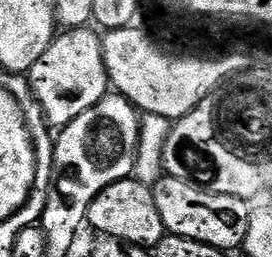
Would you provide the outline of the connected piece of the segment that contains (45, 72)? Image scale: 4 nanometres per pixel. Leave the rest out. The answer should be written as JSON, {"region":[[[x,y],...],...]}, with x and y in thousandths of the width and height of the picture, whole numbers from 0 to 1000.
{"region":[[[331,105],[235,121],[99,284],[110,346],[118,335],[176,475],[206,498],[283,463],[397,370],[401,292],[379,222],[379,140],[360,121],[335,121]]]}

